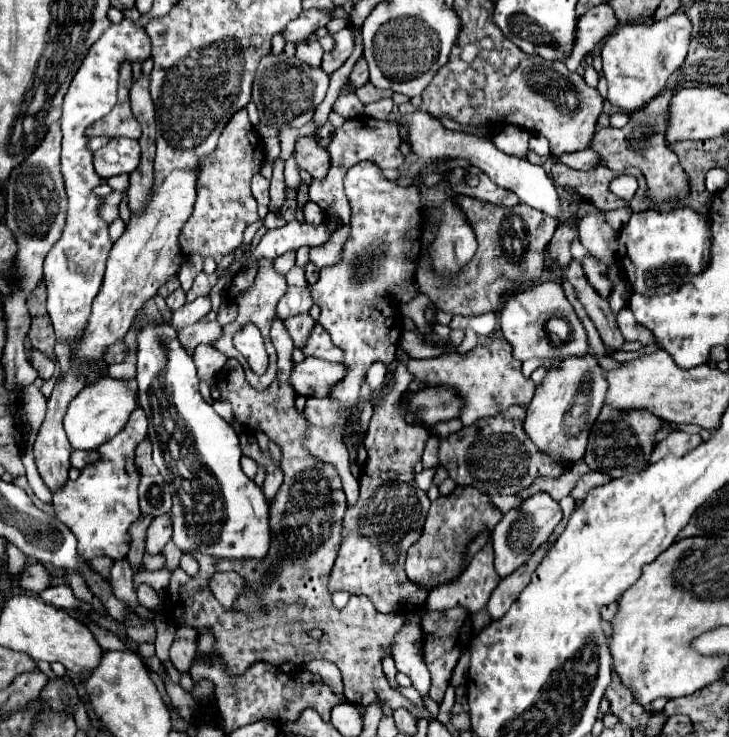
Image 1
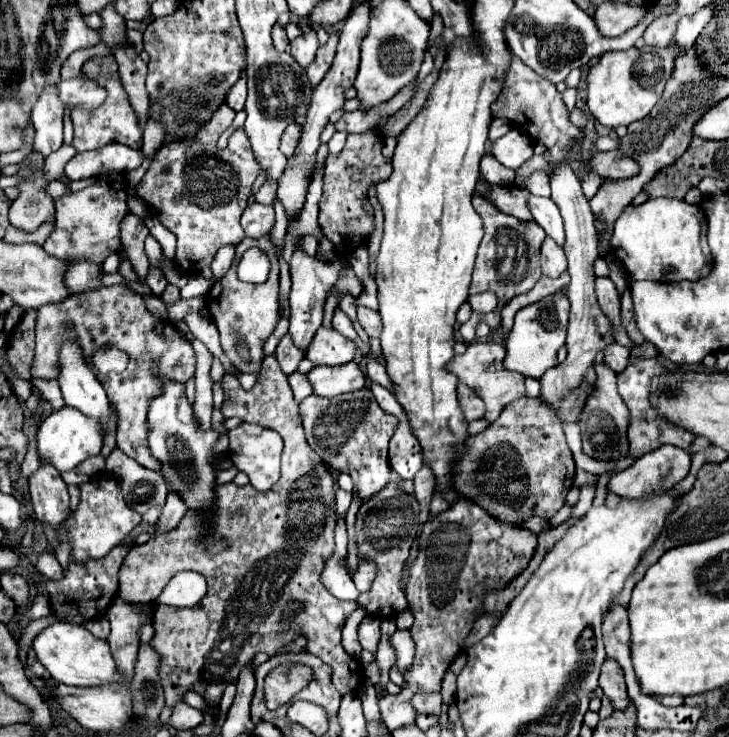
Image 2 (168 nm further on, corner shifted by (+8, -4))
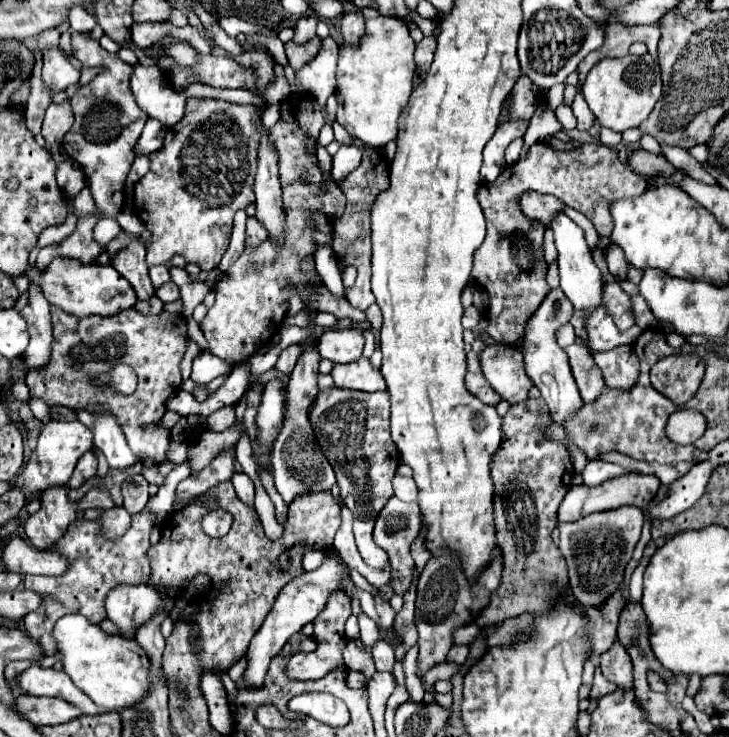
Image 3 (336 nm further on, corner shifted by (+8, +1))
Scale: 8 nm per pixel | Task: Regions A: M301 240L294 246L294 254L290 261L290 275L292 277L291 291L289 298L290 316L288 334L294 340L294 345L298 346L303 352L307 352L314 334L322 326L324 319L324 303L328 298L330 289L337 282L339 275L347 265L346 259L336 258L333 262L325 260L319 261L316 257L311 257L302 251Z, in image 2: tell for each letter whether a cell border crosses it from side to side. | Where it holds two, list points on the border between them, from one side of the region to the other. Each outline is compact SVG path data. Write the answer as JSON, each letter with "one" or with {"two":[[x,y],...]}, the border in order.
{"A":"one"}

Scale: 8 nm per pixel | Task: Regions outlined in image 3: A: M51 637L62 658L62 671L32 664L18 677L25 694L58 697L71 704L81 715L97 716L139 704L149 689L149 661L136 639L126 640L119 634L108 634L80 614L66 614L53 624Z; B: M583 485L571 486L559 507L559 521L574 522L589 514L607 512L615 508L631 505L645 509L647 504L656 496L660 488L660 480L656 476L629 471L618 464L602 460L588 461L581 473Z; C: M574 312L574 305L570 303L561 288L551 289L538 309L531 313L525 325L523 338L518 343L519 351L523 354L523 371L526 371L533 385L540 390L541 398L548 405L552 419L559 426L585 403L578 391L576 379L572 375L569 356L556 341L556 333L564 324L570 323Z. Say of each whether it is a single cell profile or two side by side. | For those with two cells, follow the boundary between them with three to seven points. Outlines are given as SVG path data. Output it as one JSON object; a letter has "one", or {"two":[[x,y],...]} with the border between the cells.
{"A":{"two":[[62,671],[82,691],[102,711]]},"B":{"two":[[629,471],[609,477],[597,485],[583,485]]},"C":"one"}

